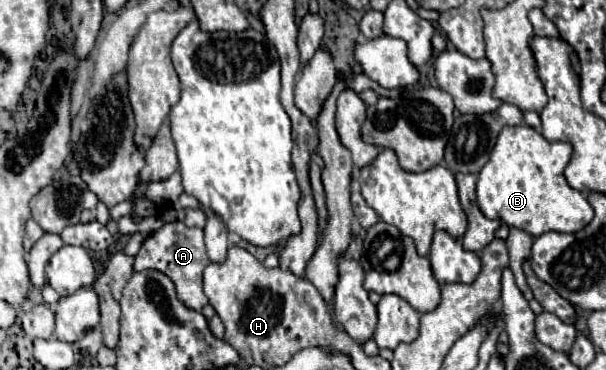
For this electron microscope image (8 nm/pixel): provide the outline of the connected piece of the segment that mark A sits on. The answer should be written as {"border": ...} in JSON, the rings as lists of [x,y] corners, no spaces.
{"border":[[[169,222],[161,226],[157,232],[147,236],[143,242],[141,250],[135,256],[135,272],[141,272],[145,268],[159,270],[167,274],[175,288],[177,288],[177,298],[191,310],[201,310],[207,304],[207,296],[203,294],[201,288],[201,278],[203,278],[203,268],[207,266],[209,256],[205,252],[205,242],[203,242],[203,230],[201,228],[187,228],[183,222]]]}

